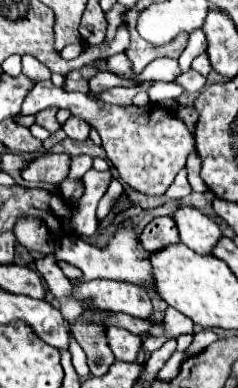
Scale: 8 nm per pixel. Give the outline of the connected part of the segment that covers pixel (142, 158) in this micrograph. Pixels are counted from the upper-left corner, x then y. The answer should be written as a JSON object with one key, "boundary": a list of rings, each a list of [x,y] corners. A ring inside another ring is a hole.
{"boundary":[[[42,80],[26,96],[22,104],[22,114],[38,114],[40,110],[50,106],[68,108],[74,116],[88,120],[98,130],[108,160],[116,168],[118,178],[128,188],[146,196],[162,196],[174,182],[178,170],[184,168],[186,156],[194,148],[194,138],[190,136],[186,124],[176,116],[174,110],[156,102],[148,102],[144,106],[116,106],[90,100],[82,92],[64,92],[62,88],[56,88],[50,80]]]}

